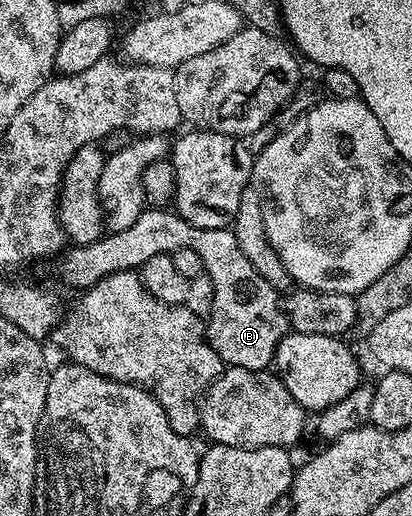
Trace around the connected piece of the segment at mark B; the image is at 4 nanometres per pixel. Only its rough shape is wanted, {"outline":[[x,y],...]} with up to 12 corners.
{"outline":[[147,208],[56,259],[84,292],[159,253],[191,248],[215,284],[207,319],[226,367],[269,370],[290,333],[282,295],[232,229]]}

